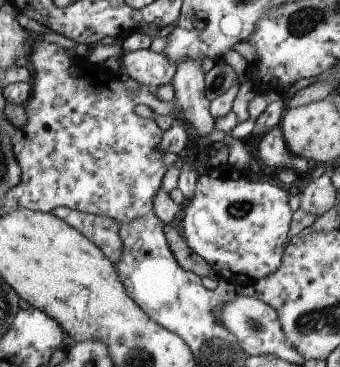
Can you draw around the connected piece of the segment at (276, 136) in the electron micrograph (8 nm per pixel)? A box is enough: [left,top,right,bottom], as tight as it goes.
[258,125,307,173]

